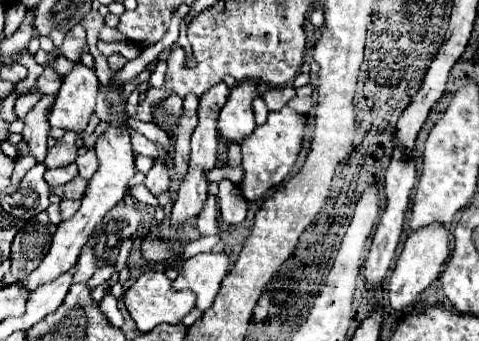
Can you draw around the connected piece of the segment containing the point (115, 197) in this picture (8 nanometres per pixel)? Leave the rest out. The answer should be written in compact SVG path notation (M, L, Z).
M111 55L111 57L107 57L107 61L109 61L109 69L111 69L111 87L105 89L105 91L107 91L107 101L111 105L111 115L107 119L107 123L109 123L107 131L95 143L95 151L97 151L97 157L99 157L99 169L91 177L91 181L87 185L87 191L85 191L85 197L81 199L81 207L75 213L75 217L73 219L65 219L65 221L61 221L57 225L57 231L53 235L53 245L51 245L49 253L45 255L45 259L41 261L41 265L25 281L21 281L29 291L37 289L39 285L43 285L47 281L53 281L53 277L57 279L59 275L63 275L65 271L69 271L77 263L77 257L79 257L85 241L89 239L91 231L105 217L105 213L109 209L113 209L125 197L127 183L129 183L129 179L137 171L135 169L135 151L131 147L131 133L127 129L127 121L123 117L123 111L119 107L119 101L123 99L123 87L125 87L125 83L115 79L117 71L121 71L127 61L121 55Z

